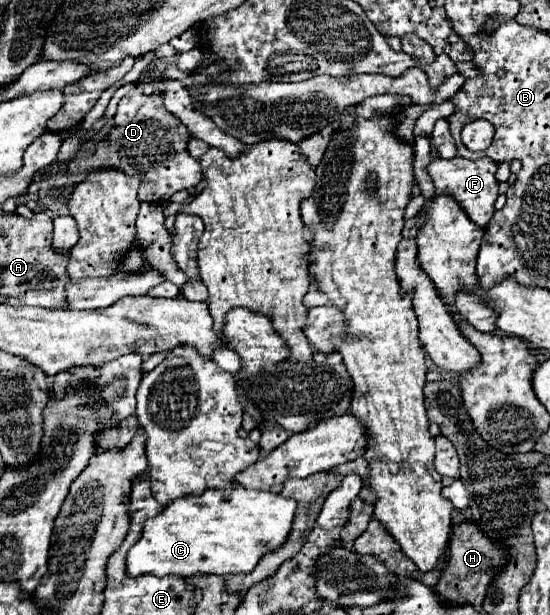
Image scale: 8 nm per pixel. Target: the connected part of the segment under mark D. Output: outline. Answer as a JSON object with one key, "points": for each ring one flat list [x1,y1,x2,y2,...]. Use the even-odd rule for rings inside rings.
{"points":[[125,96,119,102,115,118,109,122,105,140,87,152,79,152,69,164,69,182,79,182,89,168,119,168,127,174,141,174,141,200,163,202,169,200,177,190,195,188,201,182,199,160,187,154,189,132,169,110,165,110,161,96],[163,144,163,150,159,148],[165,164,165,166,161,166]]}

